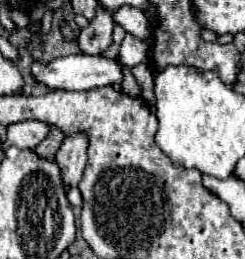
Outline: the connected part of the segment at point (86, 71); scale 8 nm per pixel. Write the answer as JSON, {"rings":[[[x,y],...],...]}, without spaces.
{"rings":[[[68,55],[56,57],[48,63],[34,61],[31,73],[38,83],[46,85],[50,91],[86,91],[122,83],[120,65],[114,59],[106,59],[100,55]]]}

